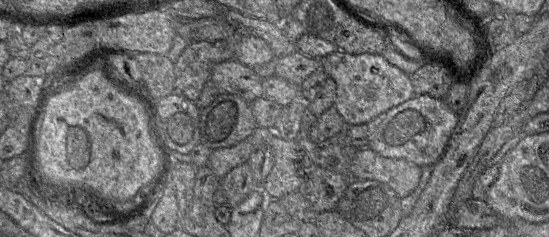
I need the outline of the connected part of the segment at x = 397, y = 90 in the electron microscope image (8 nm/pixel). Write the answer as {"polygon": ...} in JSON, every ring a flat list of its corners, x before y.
{"polygon":[[338,50,321,61,326,74,336,81,335,108,346,125,367,124,380,114,415,96,410,76,391,65,382,54,352,55]]}

